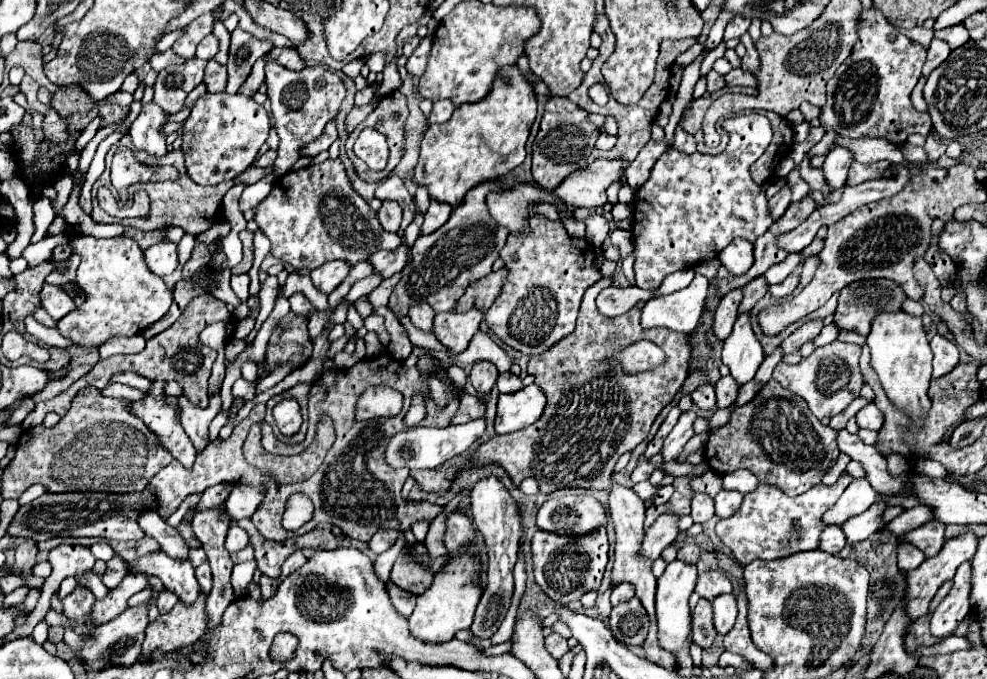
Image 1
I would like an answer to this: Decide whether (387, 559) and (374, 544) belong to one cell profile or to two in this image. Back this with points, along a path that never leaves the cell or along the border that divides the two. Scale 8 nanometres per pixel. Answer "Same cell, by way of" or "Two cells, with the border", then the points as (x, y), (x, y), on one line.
Two cells, with the border (373, 556), (379, 556), (380, 554), (383, 554), (396, 543), (398, 537), (398, 530)

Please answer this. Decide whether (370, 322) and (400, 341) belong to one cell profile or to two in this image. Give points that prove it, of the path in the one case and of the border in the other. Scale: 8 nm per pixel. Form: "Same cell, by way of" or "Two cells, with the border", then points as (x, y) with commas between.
Two cells, with the border (373, 314), (383, 316), (385, 318), (385, 327), (387, 328), (389, 335), (391, 336), (391, 343), (386, 348)

